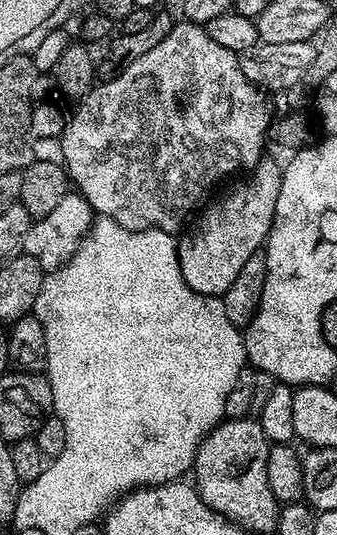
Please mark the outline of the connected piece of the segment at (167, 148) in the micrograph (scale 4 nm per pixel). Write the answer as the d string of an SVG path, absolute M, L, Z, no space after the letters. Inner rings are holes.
M174 24L169 35L161 39L161 43L157 43L157 47L151 48L146 55L141 55L141 59L136 59L134 63L129 63L125 68L111 75L115 77L109 78L108 81L100 80L92 87L78 102L79 110L75 114L73 112L70 114L61 138L63 165L74 188L82 193L99 217L108 217L121 227L138 233L143 233L146 229L156 229L172 235L178 234L178 229L187 220L190 222L196 210L212 196L210 193L214 185L221 184L226 177L231 177L234 173L246 174L254 169L260 161L264 160L263 148L269 145L268 129L273 122L273 114L271 115L271 109L263 98L266 97L264 90L252 85L251 80L245 75L240 54L229 51L229 47L221 47L221 43L217 43L207 34L204 26L182 24Z

